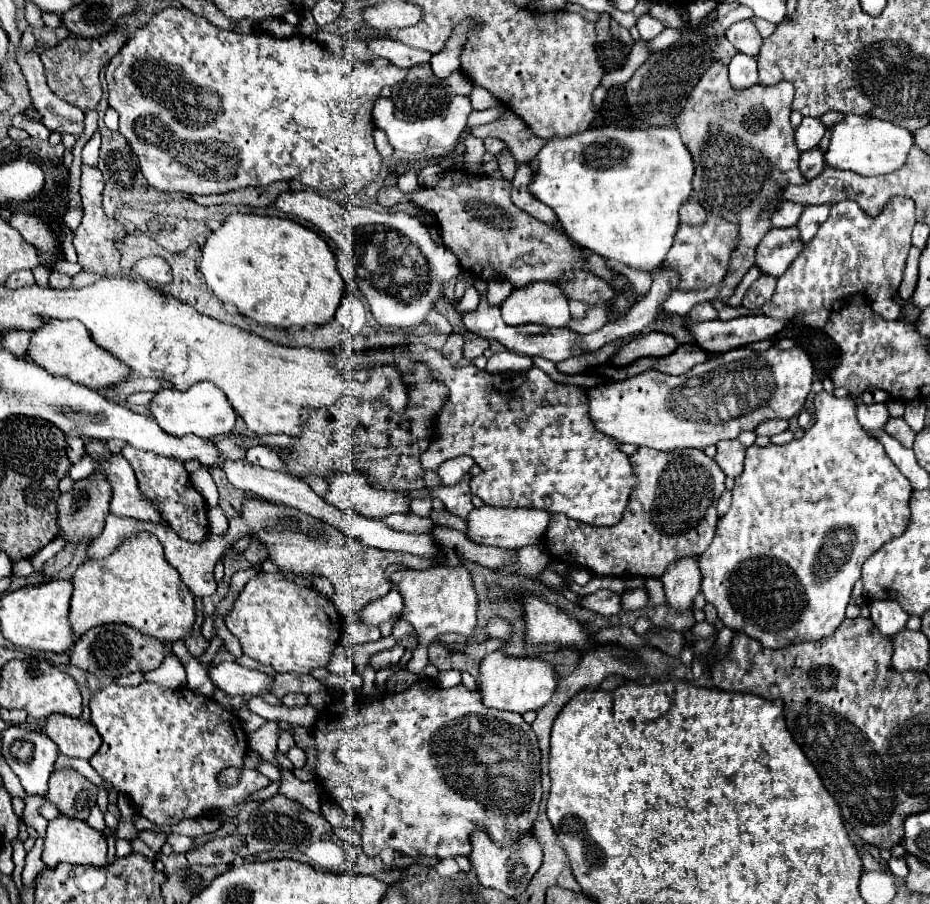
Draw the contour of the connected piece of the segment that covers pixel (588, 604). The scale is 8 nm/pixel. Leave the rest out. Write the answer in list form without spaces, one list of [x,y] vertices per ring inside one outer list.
[[[596,591],[592,595],[584,595],[578,601],[584,609],[590,609],[600,615],[616,615],[620,611],[620,595],[612,591]]]

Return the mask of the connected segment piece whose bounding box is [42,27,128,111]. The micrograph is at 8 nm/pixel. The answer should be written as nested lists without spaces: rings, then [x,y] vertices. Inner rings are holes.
[[[122,27],[112,29],[106,33],[106,37],[96,37],[96,39],[82,39],[82,37],[68,37],[60,41],[56,47],[46,49],[42,53],[42,63],[44,63],[44,73],[50,89],[68,101],[70,105],[78,105],[82,111],[96,109],[100,97],[102,97],[102,87],[100,87],[100,71],[108,65],[108,61],[122,49],[126,43],[126,31]]]

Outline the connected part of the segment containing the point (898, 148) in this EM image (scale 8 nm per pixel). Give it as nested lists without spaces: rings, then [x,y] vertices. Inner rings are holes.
[[[846,115],[842,121],[834,123],[830,131],[830,147],[824,155],[826,165],[834,169],[850,169],[860,175],[884,175],[900,169],[908,157],[910,147],[914,145],[910,131],[866,115]]]

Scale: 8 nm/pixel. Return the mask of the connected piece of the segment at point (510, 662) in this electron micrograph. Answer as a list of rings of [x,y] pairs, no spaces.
[[[494,651],[482,659],[478,689],[484,695],[482,701],[486,707],[522,715],[526,711],[538,711],[540,707],[544,707],[550,701],[556,683],[558,681],[552,663],[538,657],[508,657],[502,651]]]

